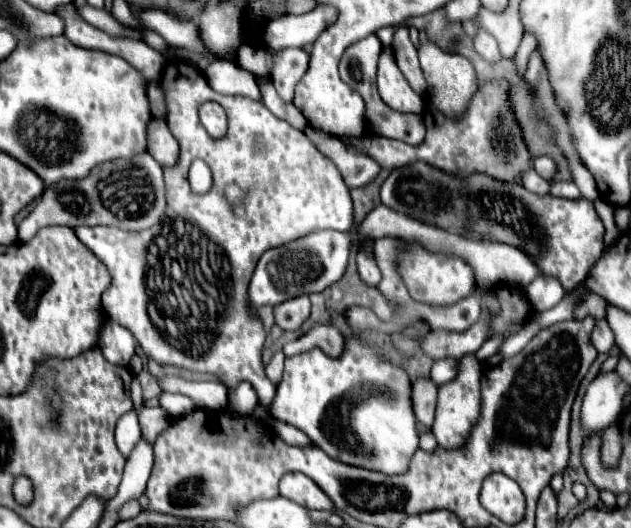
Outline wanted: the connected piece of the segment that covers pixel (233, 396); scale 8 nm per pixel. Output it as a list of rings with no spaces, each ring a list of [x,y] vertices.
[[[240,381],[230,393],[228,393],[228,401],[230,405],[234,405],[240,413],[252,413],[254,407],[258,405],[258,397],[256,391],[250,383]]]

